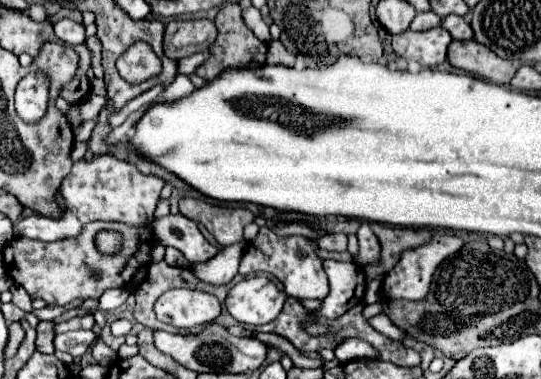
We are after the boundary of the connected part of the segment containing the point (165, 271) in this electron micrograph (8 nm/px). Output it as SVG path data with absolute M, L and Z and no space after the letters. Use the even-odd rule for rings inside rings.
M164 261L152 263L148 267L148 279L144 279L134 291L134 297L136 297L136 305L132 311L134 319L150 329L166 329L166 325L156 319L156 313L154 313L156 299L168 289L174 289L174 287L194 289L196 285L198 285L198 279L190 273L190 269L170 267Z

